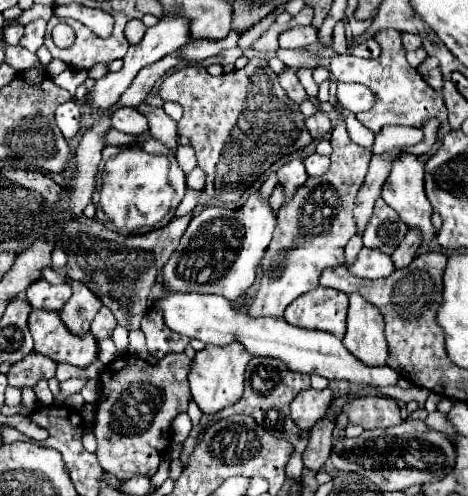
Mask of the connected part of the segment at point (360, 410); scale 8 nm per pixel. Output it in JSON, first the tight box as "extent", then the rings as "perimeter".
{"extent":[343,396,401,428],"perimeter":[[[367,396],[349,400],[343,410],[351,424],[363,428],[391,428],[401,424],[399,406],[393,398],[387,396]]]}

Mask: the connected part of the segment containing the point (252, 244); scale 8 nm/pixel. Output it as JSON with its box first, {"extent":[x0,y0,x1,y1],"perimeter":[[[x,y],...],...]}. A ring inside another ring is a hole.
{"extent":[163,190,275,300],"perimeter":[[[255,190],[237,210],[209,206],[189,222],[177,250],[163,268],[163,284],[177,292],[221,294],[227,300],[237,300],[253,284],[273,230],[275,212],[269,200],[263,200],[259,190]],[[217,220],[233,220],[235,224],[217,224]]]}

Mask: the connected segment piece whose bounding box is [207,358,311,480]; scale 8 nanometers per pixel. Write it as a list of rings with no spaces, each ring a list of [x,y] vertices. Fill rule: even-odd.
[[[251,358],[249,364],[247,364],[247,370],[245,370],[245,392],[243,392],[241,400],[235,406],[217,412],[207,424],[211,424],[213,420],[219,420],[219,418],[233,416],[233,414],[253,416],[259,422],[259,426],[263,426],[269,434],[273,434],[277,438],[285,438],[293,444],[293,452],[291,452],[291,458],[287,462],[285,472],[287,472],[289,480],[291,478],[301,478],[301,470],[303,470],[301,452],[307,446],[307,436],[309,434],[305,430],[299,430],[295,426],[295,422],[291,420],[289,402],[307,386],[311,386],[307,374],[295,374],[293,370],[287,370],[287,366],[283,366],[283,362],[279,362],[277,358]]]

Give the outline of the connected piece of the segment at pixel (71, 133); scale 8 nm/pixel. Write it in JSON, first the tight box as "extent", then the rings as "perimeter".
{"extent":[55,102,81,140],"perimeter":[[[65,102],[55,110],[55,122],[67,140],[73,140],[81,132],[81,110],[77,102]]]}

